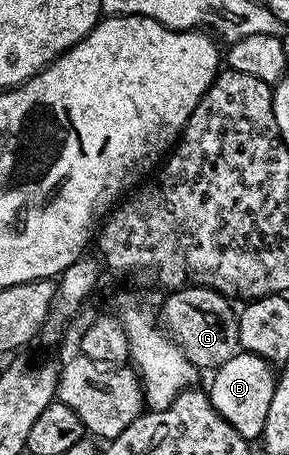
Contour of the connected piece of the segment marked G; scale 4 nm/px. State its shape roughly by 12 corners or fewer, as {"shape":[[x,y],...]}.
{"shape":[[215,288],[166,293],[161,324],[196,370],[240,351],[239,317]]}

